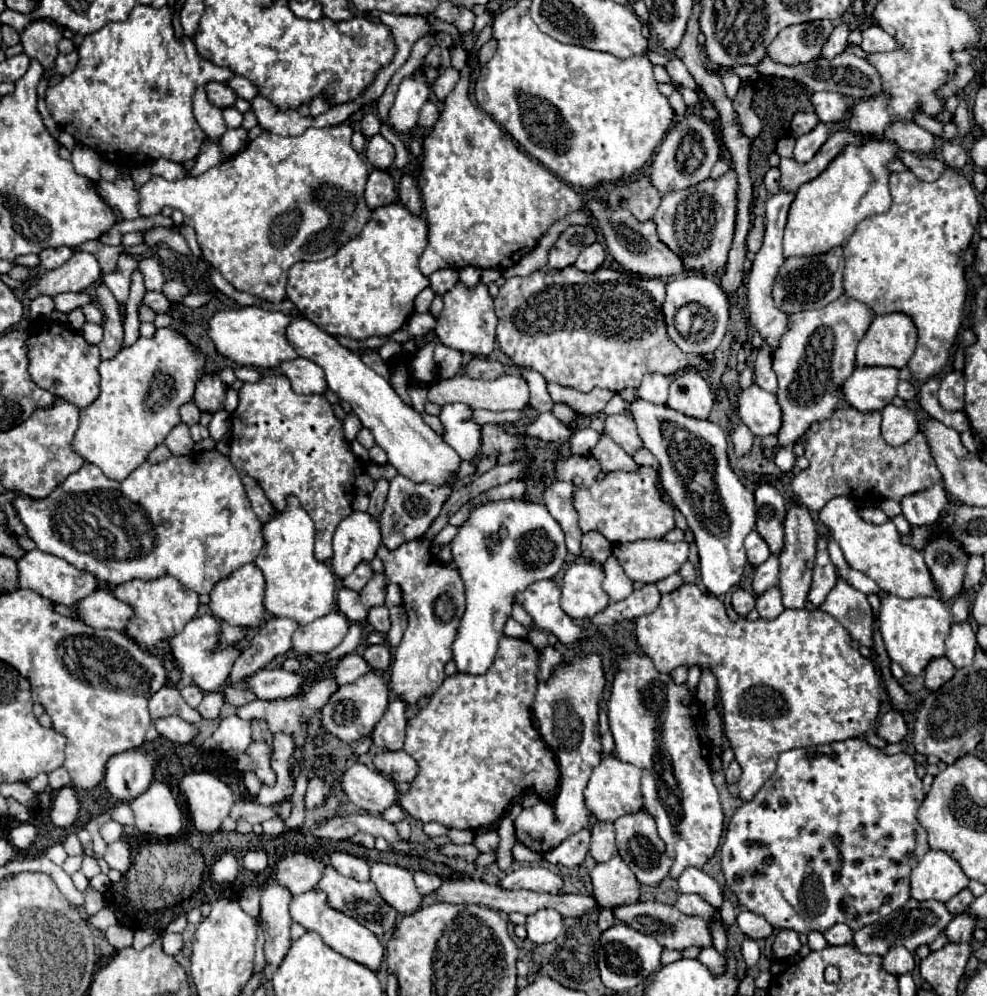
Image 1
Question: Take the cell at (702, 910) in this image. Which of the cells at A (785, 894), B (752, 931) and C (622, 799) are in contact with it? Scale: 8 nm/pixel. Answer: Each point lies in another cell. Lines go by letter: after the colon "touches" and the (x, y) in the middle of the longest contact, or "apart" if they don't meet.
A: apart
B: apart
C: apart

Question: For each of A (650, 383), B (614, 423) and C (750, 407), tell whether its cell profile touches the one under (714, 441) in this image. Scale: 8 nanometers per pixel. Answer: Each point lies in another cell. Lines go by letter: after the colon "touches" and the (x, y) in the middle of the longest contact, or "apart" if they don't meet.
A: touches (650, 401)
B: touches (636, 428)
C: apart

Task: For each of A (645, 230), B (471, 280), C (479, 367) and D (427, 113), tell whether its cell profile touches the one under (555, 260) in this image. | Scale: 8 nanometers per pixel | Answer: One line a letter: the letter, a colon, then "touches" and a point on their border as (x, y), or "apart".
A: touches (597, 230)
B: apart
C: apart
D: apart

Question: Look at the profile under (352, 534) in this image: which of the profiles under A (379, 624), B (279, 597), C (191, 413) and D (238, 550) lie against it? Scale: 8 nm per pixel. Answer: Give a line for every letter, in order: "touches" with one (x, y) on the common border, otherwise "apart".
A: apart
B: touches (333, 570)
C: apart
D: apart

